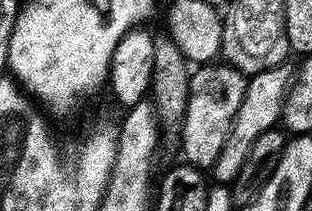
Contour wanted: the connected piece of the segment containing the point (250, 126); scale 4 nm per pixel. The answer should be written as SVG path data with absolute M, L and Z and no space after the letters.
M286 65L267 69L263 73L252 76L247 85L247 97L243 97L243 105L239 109L239 117L235 117L235 125L231 129L231 137L227 137L227 145L223 145L223 153L219 153L219 161L213 166L211 175L221 185L233 185L240 177L244 163L255 148L255 143L263 133L276 128L285 114L285 99L293 85L295 71Z

